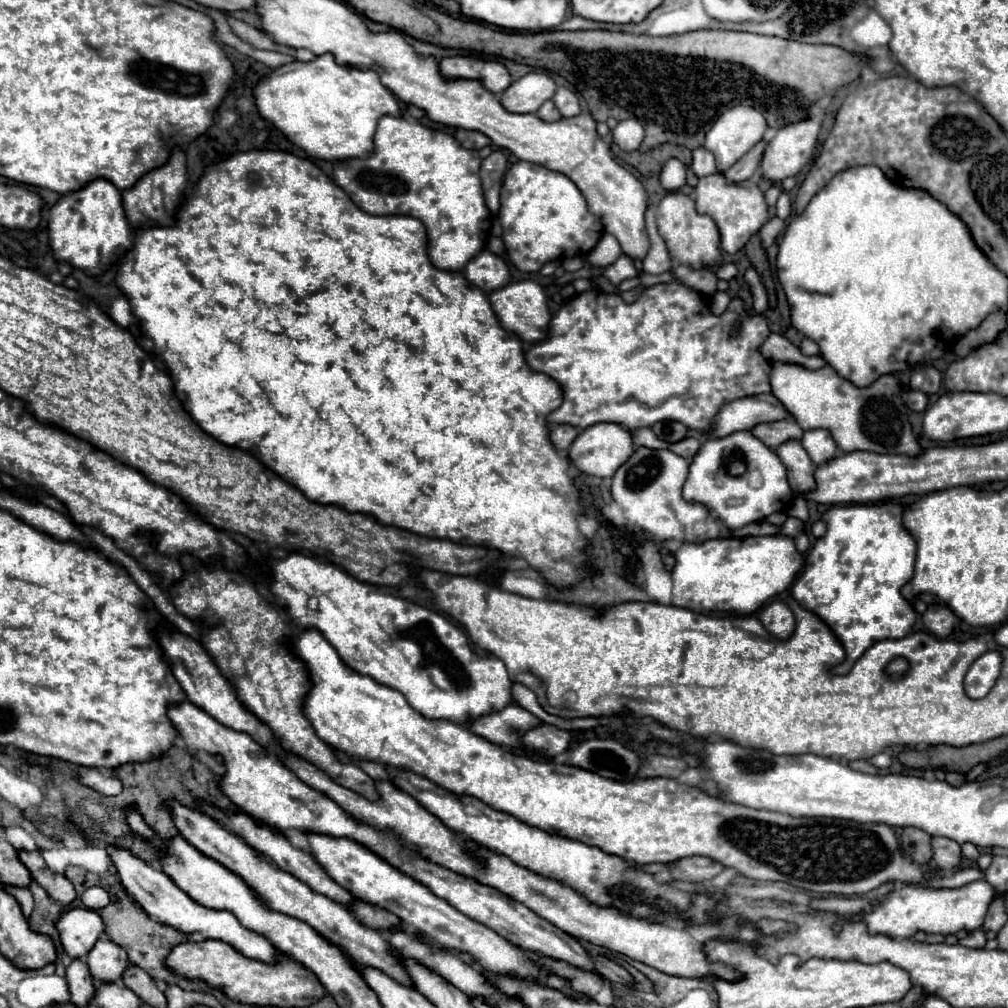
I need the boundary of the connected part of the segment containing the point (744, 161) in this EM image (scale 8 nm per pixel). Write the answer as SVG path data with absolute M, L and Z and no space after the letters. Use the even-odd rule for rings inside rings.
M761 140L757 146L753 146L739 162L735 162L729 170L725 170L723 176L729 182L749 180L759 170L759 162L761 162L761 156L763 156L763 148L765 148L765 140Z

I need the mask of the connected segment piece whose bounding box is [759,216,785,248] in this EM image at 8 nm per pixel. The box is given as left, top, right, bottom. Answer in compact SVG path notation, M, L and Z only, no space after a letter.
M771 218L761 230L759 230L759 236L761 236L761 246L763 248L769 248L775 240L777 240L777 236L779 236L779 232L785 228L785 222L781 220L781 218Z

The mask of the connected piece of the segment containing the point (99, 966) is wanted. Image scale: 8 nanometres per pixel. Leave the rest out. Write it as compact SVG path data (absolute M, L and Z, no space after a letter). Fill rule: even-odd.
M101 938L89 952L87 966L97 982L117 982L121 980L123 972L131 968L131 960L121 946L107 938Z

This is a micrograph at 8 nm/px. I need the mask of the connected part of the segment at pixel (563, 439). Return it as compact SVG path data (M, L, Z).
M553 426L549 432L549 440L559 452L567 452L575 436L577 436L577 428L573 426Z

